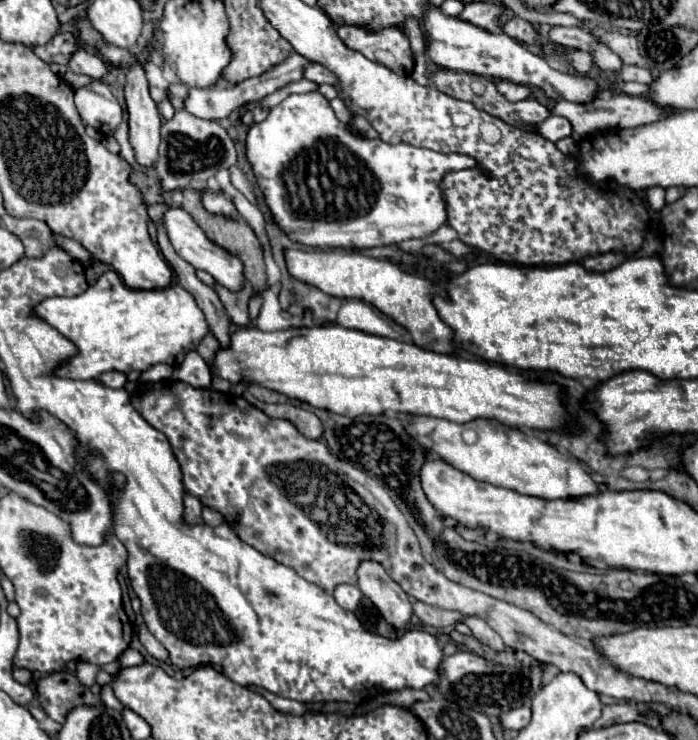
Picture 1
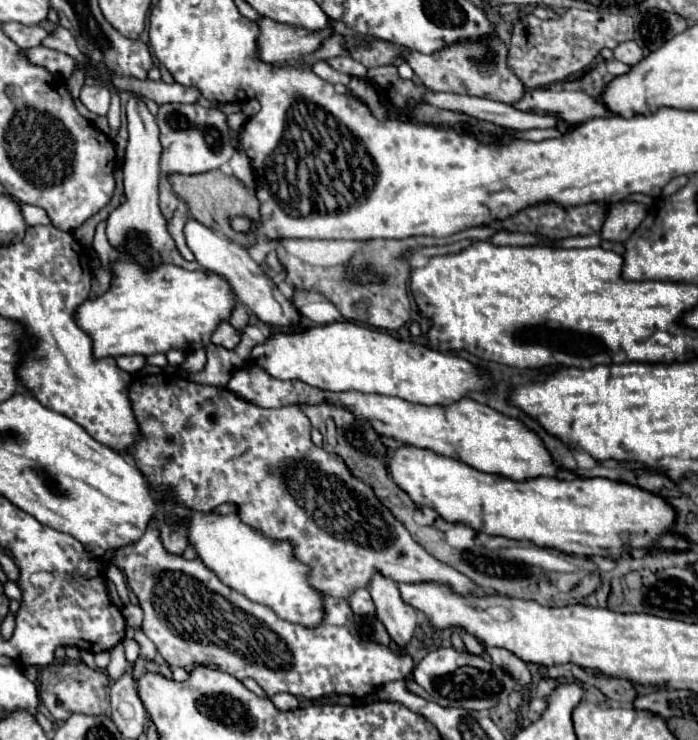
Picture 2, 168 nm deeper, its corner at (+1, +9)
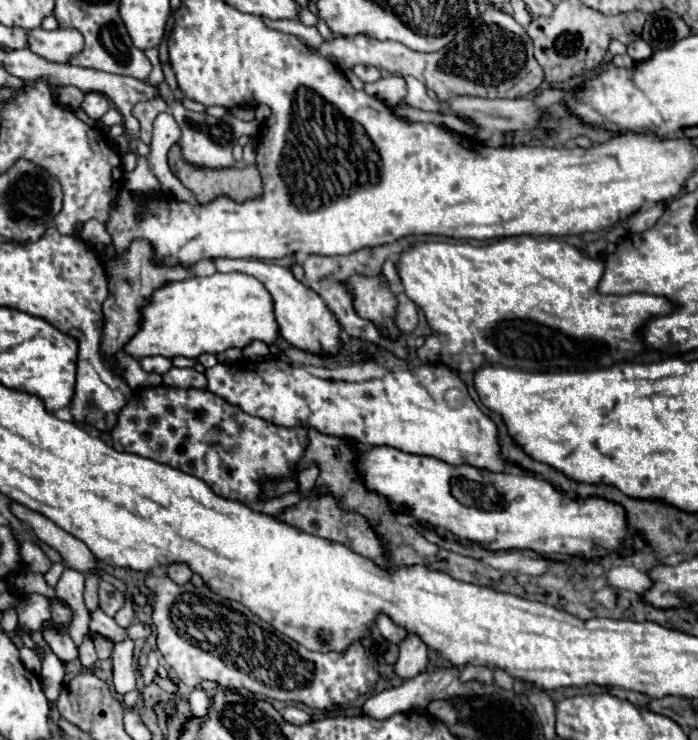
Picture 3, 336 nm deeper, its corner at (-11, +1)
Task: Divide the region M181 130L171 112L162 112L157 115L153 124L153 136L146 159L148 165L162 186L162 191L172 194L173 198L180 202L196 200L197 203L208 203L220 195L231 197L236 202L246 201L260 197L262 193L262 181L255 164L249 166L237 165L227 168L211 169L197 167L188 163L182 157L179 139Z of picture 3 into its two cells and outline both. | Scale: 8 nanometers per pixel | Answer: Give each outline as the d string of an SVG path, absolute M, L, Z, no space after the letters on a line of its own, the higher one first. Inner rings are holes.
M162 112L157 115L153 124L153 136L146 159L148 165L162 186L162 191L172 194L180 202L194 199L193 194L174 176L168 164L168 153L171 147L181 138L181 130L171 112Z
M176 142L169 150L168 164L174 176L178 177L180 182L190 190L197 203L208 203L208 201L212 201L212 199L216 199L220 195L231 197L234 201L241 202L246 201L246 199L260 197L262 193L261 176L255 164L249 166L239 164L220 169L197 167L197 165L192 165L192 163L188 163L183 159L179 142Z

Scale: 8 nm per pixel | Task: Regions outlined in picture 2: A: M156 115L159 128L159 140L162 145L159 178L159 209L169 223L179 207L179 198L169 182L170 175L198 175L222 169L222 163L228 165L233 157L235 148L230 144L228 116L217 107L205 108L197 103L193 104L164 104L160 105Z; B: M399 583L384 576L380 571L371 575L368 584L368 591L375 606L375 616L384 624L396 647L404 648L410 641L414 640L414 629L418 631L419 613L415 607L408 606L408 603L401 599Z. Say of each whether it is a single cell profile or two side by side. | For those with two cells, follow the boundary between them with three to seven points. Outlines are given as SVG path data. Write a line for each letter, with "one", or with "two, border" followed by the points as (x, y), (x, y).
A: one
B: one

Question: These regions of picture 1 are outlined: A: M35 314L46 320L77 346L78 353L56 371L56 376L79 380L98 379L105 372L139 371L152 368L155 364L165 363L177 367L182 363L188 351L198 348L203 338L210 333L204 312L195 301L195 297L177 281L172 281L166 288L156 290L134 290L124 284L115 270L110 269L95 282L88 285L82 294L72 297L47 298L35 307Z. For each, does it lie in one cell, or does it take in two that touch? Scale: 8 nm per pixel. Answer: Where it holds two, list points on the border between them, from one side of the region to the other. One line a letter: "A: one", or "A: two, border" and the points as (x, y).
A: one

